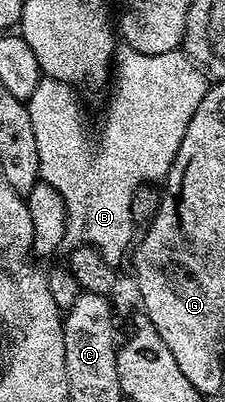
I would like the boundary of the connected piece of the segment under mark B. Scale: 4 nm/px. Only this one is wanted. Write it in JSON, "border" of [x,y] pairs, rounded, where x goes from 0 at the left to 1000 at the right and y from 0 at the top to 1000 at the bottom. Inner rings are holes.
{"border":[[[556,109],[524,117],[502,184],[507,204],[516,189],[529,197],[427,363],[387,336],[387,303],[329,211],[196,189],[111,261],[147,308],[147,338],[164,338],[173,440],[253,468],[271,498],[289,498],[293,600],[409,612],[476,652],[529,657],[564,609],[569,622],[587,609],[591,478],[676,448],[738,445],[787,368],[822,348],[822,318],[840,318],[876,259],[911,249],[929,194],[809,122],[649,134]]]}

